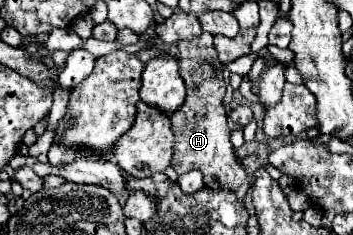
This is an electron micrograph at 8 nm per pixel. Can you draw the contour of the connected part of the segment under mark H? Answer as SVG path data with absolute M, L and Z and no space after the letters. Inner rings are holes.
M201 35L199 43L195 41L179 41L179 73L187 85L185 103L175 111L171 119L171 129L175 133L175 147L171 157L171 167L181 175L191 169L199 169L203 173L205 187L233 191L239 201L245 199L249 189L249 179L245 167L239 163L235 149L229 141L231 129L227 123L227 111L223 105L225 81L223 81L223 63L217 59L217 51L213 51L213 37ZM209 37L209 43L207 43ZM211 49L211 51L205 51Z

